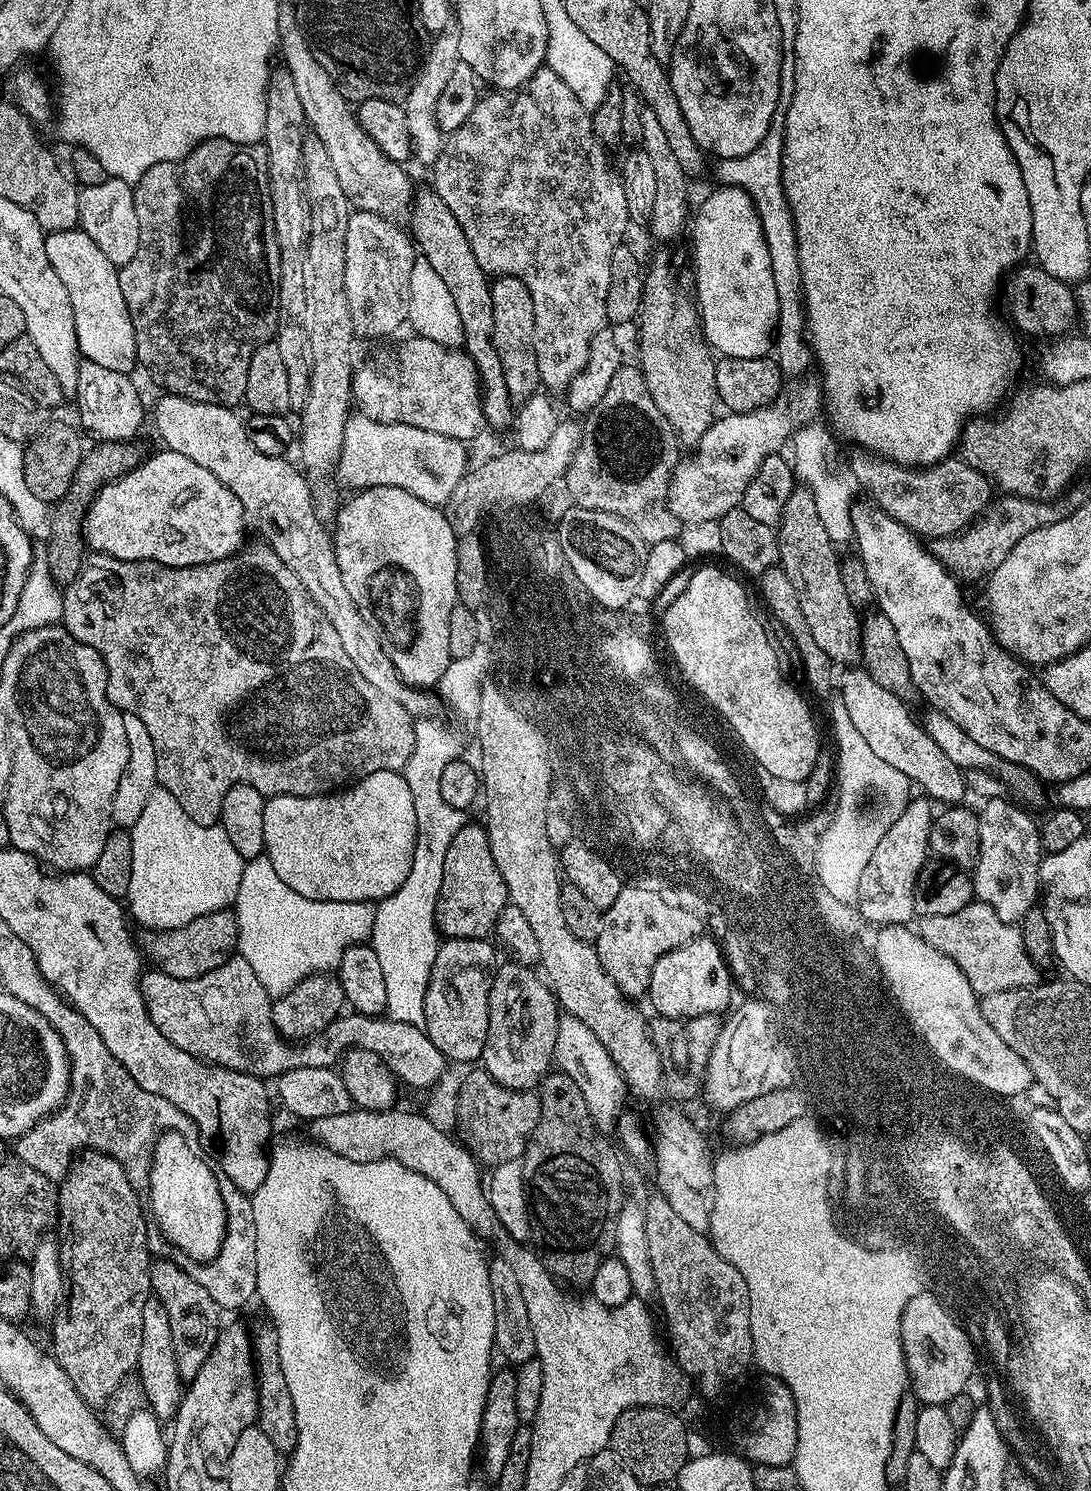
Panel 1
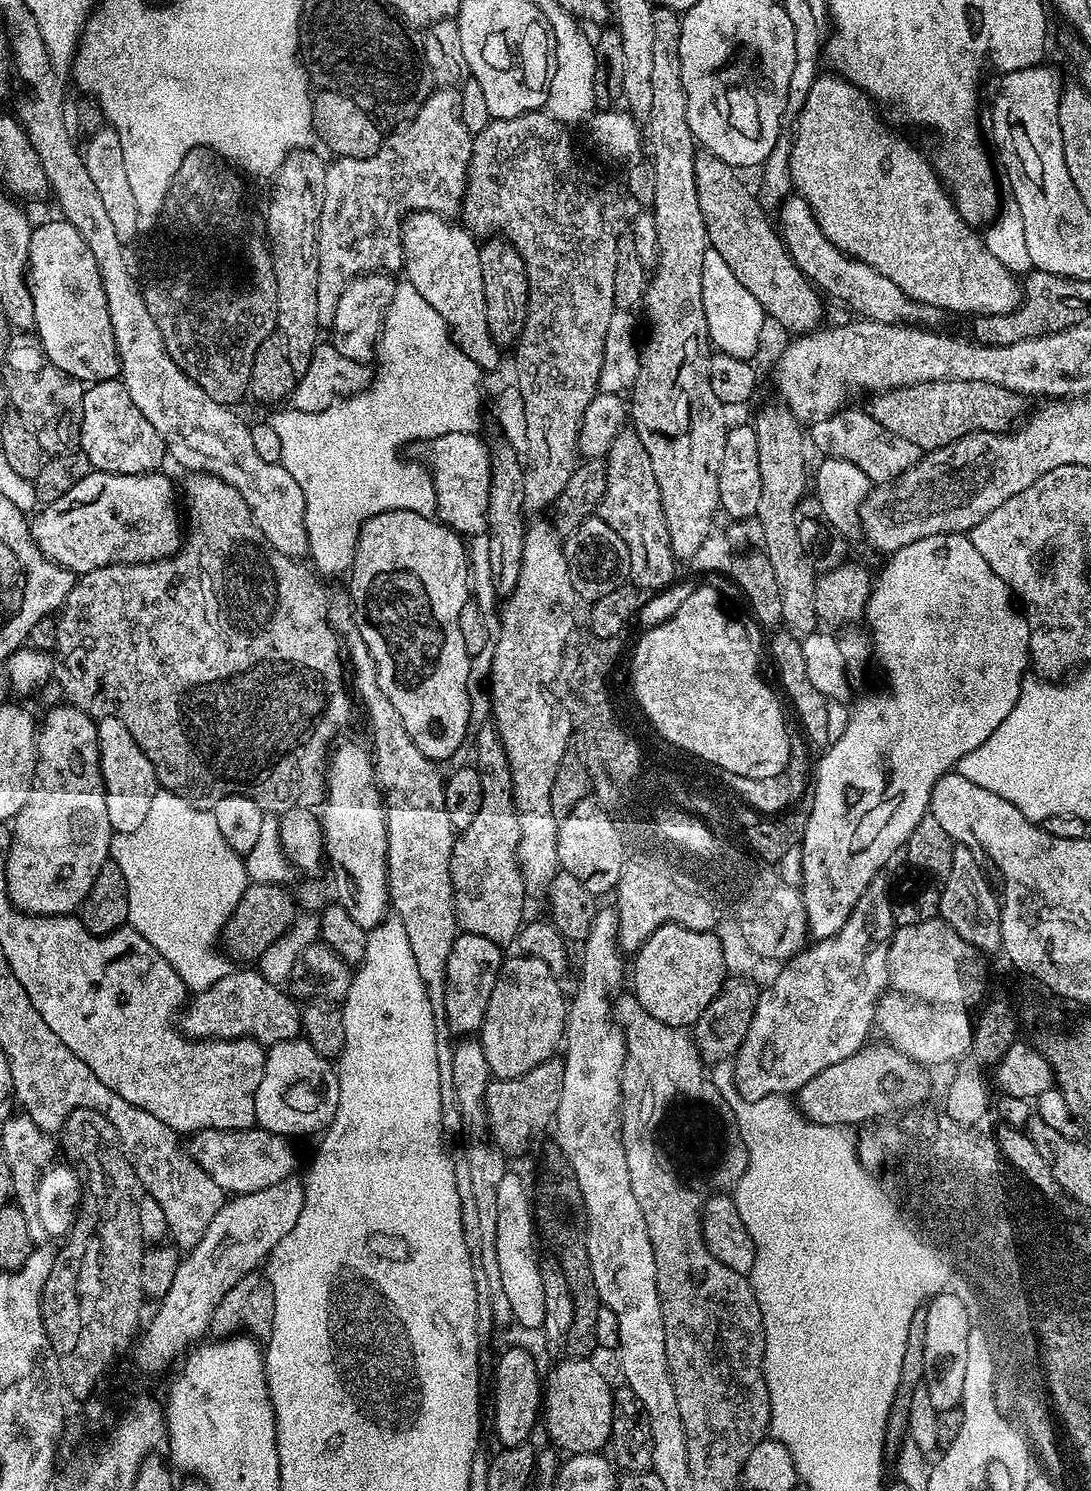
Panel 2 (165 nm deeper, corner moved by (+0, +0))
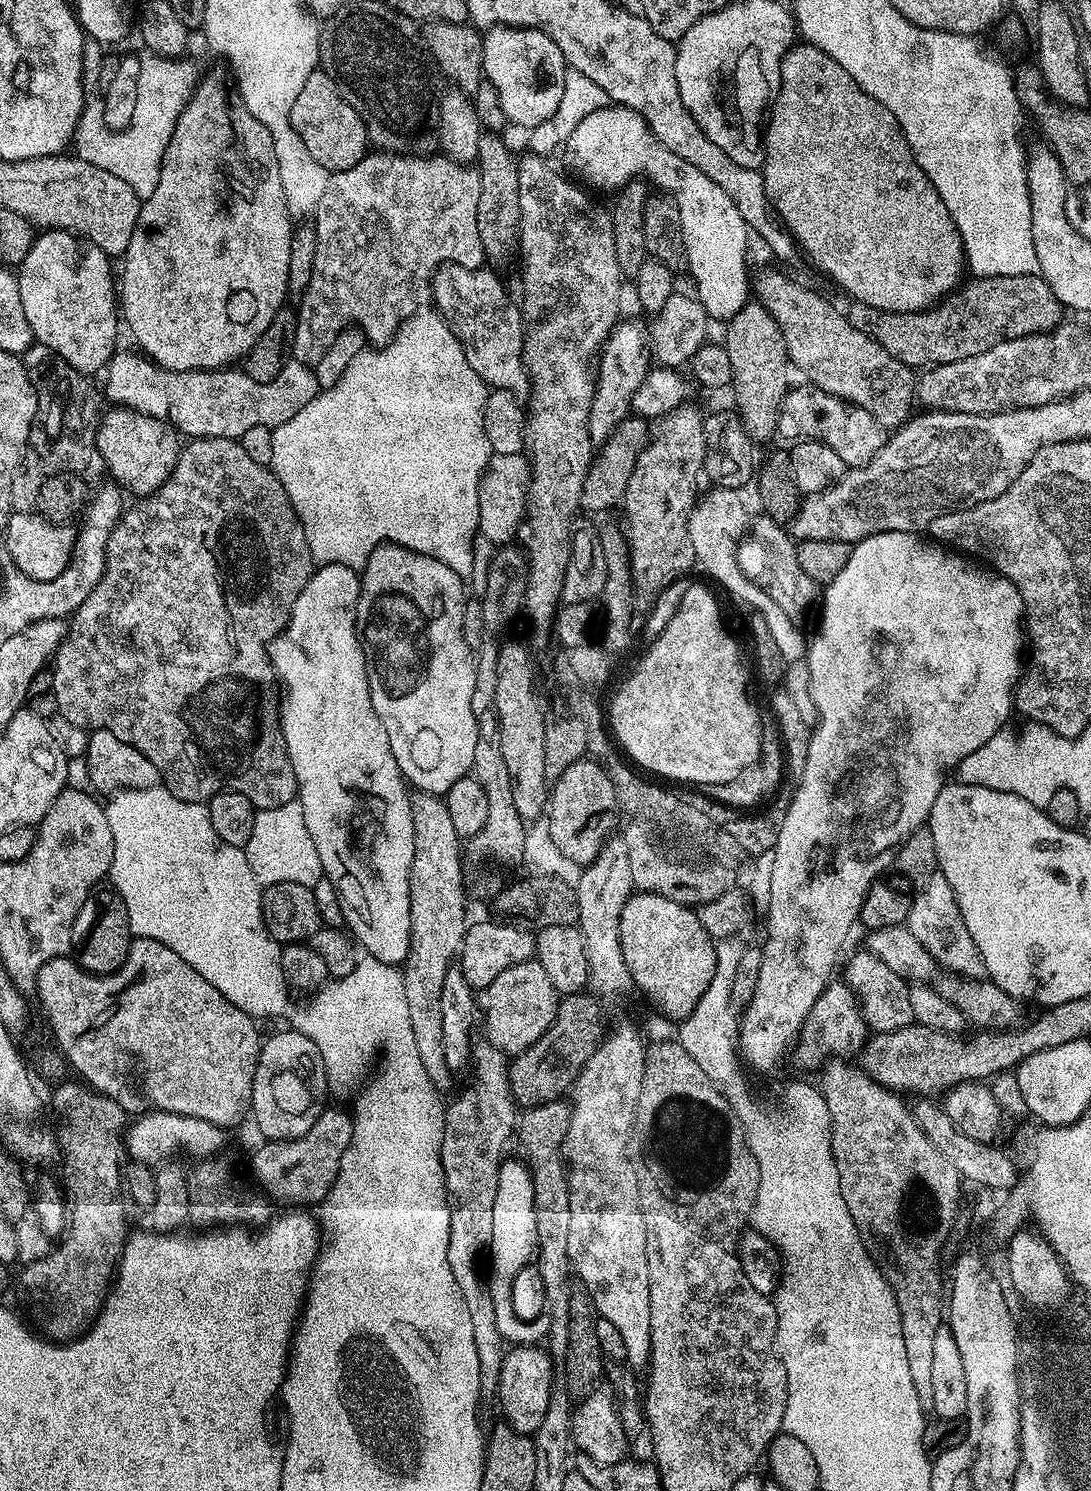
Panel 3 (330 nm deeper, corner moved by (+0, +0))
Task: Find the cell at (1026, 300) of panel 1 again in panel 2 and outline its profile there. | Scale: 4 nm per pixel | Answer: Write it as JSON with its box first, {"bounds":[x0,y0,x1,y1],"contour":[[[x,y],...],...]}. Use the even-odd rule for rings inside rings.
{"bounds":[790,74,1022,317],"contour":[[[835,74],[817,75],[816,81],[810,86],[806,94],[806,102],[800,107],[799,112],[795,113],[796,133],[790,136],[792,149],[790,150],[790,174],[792,175],[792,187],[810,206],[814,218],[820,226],[822,232],[826,234],[838,250],[842,250],[848,256],[853,256],[855,260],[860,260],[866,266],[870,266],[878,272],[890,278],[898,290],[902,290],[910,298],[914,298],[923,304],[929,304],[935,308],[948,312],[972,312],[973,317],[993,316],[994,314],[1010,314],[1018,305],[1022,295],[1022,284],[1019,279],[990,254],[985,237],[980,236],[973,225],[967,224],[960,213],[956,211],[956,205],[952,203],[945,185],[942,183],[937,169],[933,163],[924,158],[923,154],[915,148],[908,140],[903,140],[896,132],[891,132],[886,125],[880,121],[880,116],[875,112],[874,101],[863,88],[854,86],[843,76]]]}

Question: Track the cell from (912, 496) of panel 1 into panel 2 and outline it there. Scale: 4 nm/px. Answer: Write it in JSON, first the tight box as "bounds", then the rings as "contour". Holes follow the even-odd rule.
{"bounds":[810,410,922,485],"contour":[[[841,410],[832,416],[823,416],[821,420],[811,421],[810,444],[818,451],[824,452],[828,458],[842,458],[846,462],[854,462],[866,478],[870,478],[873,485],[888,484],[897,480],[907,468],[913,468],[921,458],[922,450],[914,446],[902,434],[894,434],[894,430],[886,430],[882,422],[872,417],[871,411],[848,412]],[[812,428],[812,432],[811,432]]]}

